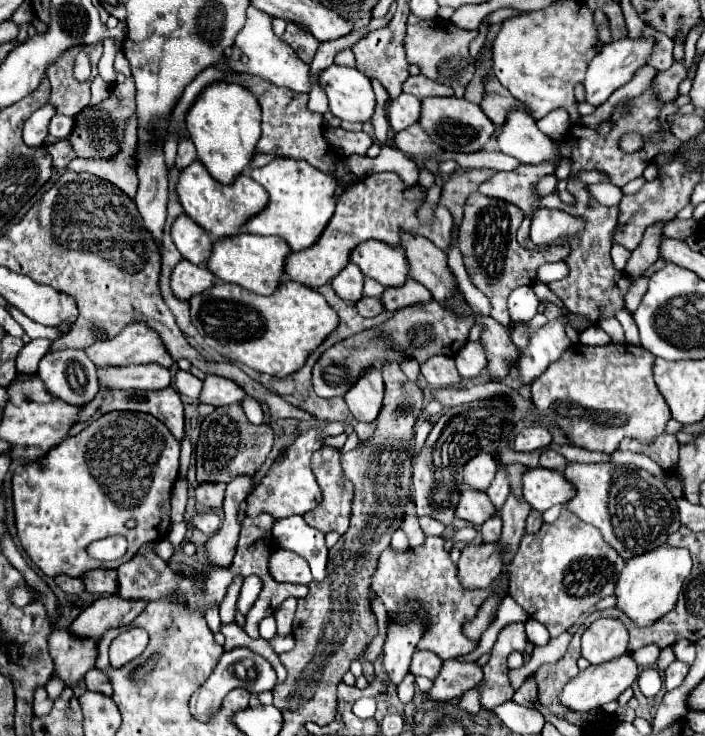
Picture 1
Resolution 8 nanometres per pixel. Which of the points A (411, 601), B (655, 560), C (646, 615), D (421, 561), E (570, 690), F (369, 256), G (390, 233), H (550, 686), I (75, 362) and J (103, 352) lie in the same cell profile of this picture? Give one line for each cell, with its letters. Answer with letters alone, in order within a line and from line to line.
A D
B C
E
F
G
H
I
J

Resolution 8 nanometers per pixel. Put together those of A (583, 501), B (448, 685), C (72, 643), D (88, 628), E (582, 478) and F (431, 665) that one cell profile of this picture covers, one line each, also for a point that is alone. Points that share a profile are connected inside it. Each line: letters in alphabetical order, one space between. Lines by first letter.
A E
B
C
D
F

